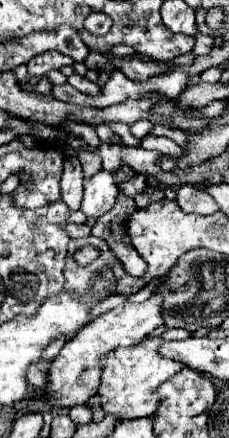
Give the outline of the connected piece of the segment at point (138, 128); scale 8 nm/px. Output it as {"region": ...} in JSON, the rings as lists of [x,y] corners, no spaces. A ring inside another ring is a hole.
{"region":[[[139,120],[135,124],[131,125],[130,129],[136,138],[141,139],[150,132],[153,126],[154,124],[148,120]]]}

